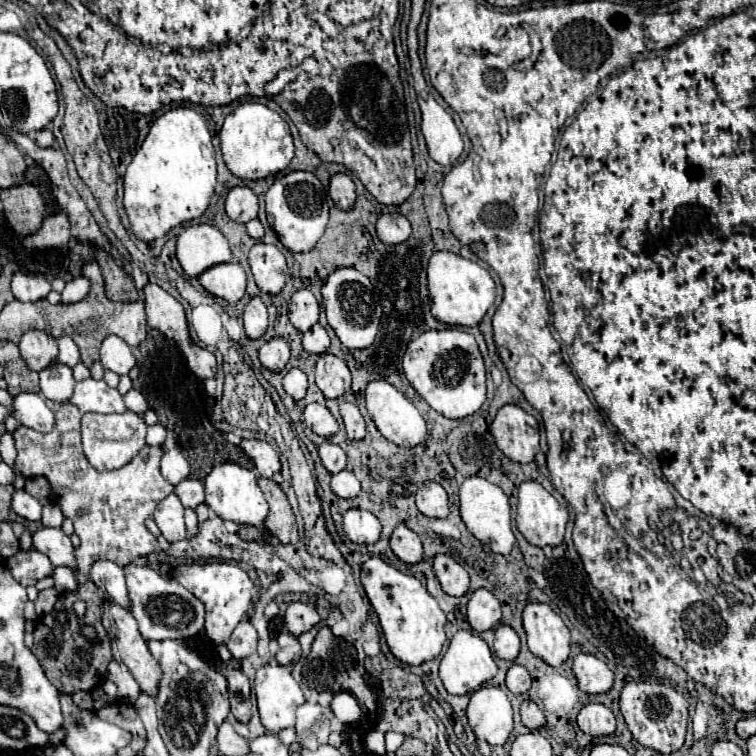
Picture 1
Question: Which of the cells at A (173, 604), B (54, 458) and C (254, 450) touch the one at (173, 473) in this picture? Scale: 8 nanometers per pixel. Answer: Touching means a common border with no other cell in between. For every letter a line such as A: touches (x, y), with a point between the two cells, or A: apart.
A: apart
B: touches (159, 468)
C: apart

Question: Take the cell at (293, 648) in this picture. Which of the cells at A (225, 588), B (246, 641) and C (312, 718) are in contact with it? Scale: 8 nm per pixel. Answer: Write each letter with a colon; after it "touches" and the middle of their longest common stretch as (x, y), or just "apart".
A: apart
B: apart
C: apart

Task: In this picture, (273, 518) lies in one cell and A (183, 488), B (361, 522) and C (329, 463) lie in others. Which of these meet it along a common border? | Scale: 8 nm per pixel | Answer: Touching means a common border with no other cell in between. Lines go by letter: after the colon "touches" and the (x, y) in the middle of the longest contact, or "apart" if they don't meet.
A: apart
B: apart
C: apart

